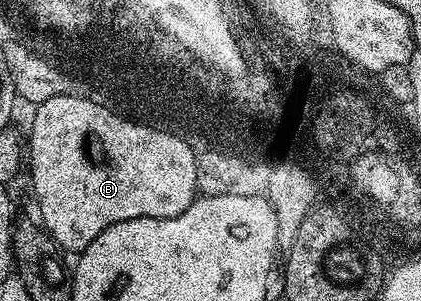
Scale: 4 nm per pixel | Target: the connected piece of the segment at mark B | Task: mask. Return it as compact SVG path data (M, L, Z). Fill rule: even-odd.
M57 96L48 98L48 102L37 105L33 109L34 121L30 124L30 136L28 132L28 172L30 168L30 184L34 187L34 196L38 199L38 212L40 223L49 232L58 245L59 249L77 254L87 248L97 236L108 226L116 222L124 222L132 218L176 218L176 214L184 214L190 205L191 188L196 182L196 152L190 149L190 144L186 140L181 140L178 136L173 136L172 131L165 130L160 126L153 126L149 132L145 131L145 124L139 124L133 119L126 119L113 113L112 107L105 108L98 105L93 100L84 96Z

